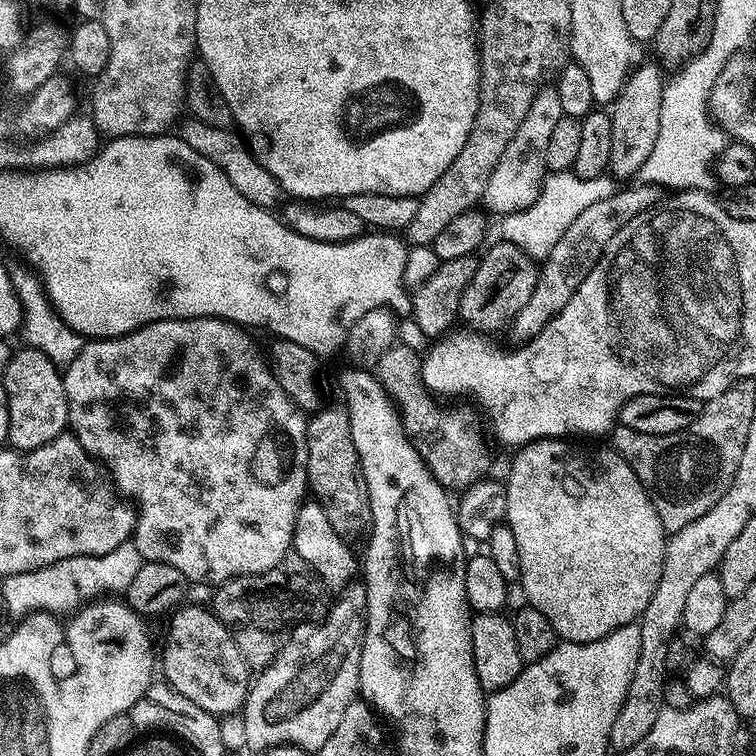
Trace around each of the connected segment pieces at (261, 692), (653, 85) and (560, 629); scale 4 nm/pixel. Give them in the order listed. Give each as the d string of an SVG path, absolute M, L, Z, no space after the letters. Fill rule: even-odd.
M353 582L339 589L338 596L340 601L333 608L331 605L327 609L324 619L313 627L316 629L309 636L304 636L301 640L296 638L285 644L276 659L257 675L260 677L251 681L242 709L249 749L291 746L301 748L305 754L314 754L322 746L326 746L326 738L334 734L346 706L358 699L360 659L364 649L364 621L368 614L366 590L363 583Z
M659 63L644 64L633 67L625 80L622 90L616 95L615 100L610 105L610 162L608 163L611 175L616 176L633 176L639 173L640 167L646 162L646 158L650 158L650 150L654 150L654 141L660 136L658 134L658 118L662 118L662 90L666 83L666 72Z
M564 438L551 440L536 440L533 444L523 445L511 457L513 473L506 481L507 487L507 515L506 527L514 534L514 542L518 542L518 558L520 559L519 583L526 590L529 605L542 614L546 614L546 622L554 626L557 637L572 646L587 646L595 640L604 640L612 632L620 631L627 624L635 625L640 615L646 610L646 602L650 602L658 582L662 578L664 565L664 546L666 533L642 482L638 482L638 474L630 470L630 466L611 447L600 448L591 456L580 448L575 448L575 443Z

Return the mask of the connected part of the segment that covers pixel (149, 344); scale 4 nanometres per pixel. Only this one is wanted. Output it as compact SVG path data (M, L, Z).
M199 316L193 320L159 320L153 324L142 326L125 336L112 336L109 340L89 339L81 352L77 354L77 357L68 363L62 372L64 389L66 390L66 402L68 403L68 428L70 429L71 435L76 436L80 445L108 469L112 480L115 481L116 487L120 489L121 493L124 493L127 497L133 498L132 496L134 496L136 498L134 502L138 507L138 515L136 518L134 543L138 546L138 554L142 554L145 562L162 562L166 566L174 566L174 570L182 570L184 577L193 585L212 584L211 586L219 586L228 580L234 579L236 576L262 574L266 570L278 566L278 562L282 562L282 558L289 555L296 515L301 504L306 499L306 493L309 491L308 455L306 454L306 430L308 429L308 422L305 413L296 407L294 401L286 394L286 390L282 390L282 386L278 386L278 382L274 378L267 359L261 354L261 351L259 354L245 335L247 333L241 325L231 324L229 320L217 320L215 316Z

